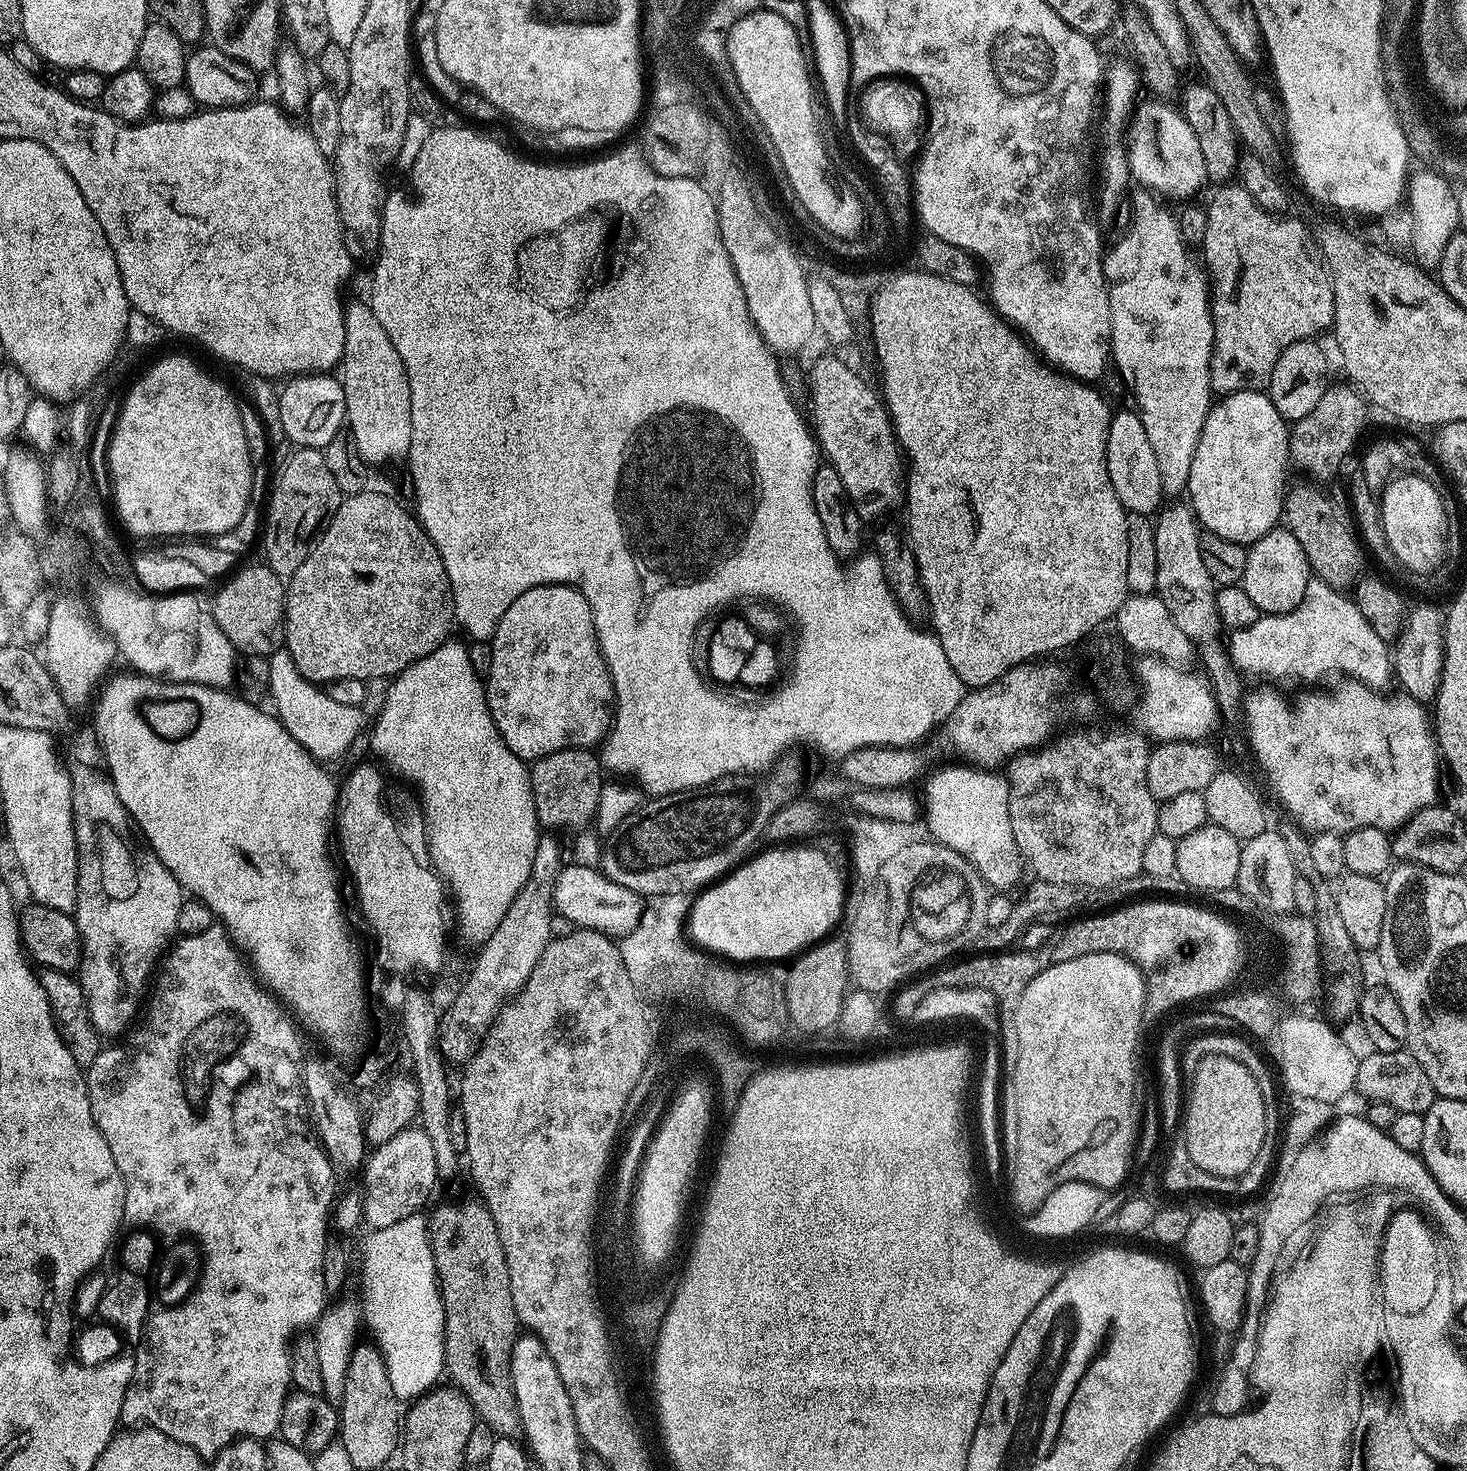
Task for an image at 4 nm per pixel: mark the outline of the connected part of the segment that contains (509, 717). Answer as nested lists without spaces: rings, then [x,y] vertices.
[[[543,584],[526,590],[526,594],[518,594],[518,598],[514,598],[510,602],[506,614],[502,614],[502,618],[496,627],[496,633],[492,636],[490,643],[492,657],[490,658],[490,670],[486,677],[488,709],[494,718],[494,726],[498,726],[506,746],[510,746],[510,750],[514,750],[514,754],[518,759],[525,762],[535,762],[546,754],[554,754],[563,748],[591,749],[593,746],[599,745],[607,737],[614,723],[612,676],[608,673],[608,663],[604,660],[602,640],[592,621],[592,611],[586,602],[586,598],[577,588],[573,588],[570,584]]]

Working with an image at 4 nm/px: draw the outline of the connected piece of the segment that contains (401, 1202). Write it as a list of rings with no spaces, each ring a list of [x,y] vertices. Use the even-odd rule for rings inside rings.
[[[420,1126],[403,1128],[390,1142],[375,1145],[362,1169],[364,1176],[363,1223],[375,1230],[394,1226],[402,1218],[415,1215],[438,1185],[433,1147]]]

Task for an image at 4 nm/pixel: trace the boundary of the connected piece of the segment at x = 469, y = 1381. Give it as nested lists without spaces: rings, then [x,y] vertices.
[[[483,1203],[476,1204],[444,1204],[436,1213],[430,1216],[430,1231],[432,1233],[432,1253],[434,1254],[434,1266],[436,1267],[436,1279],[440,1282],[440,1297],[444,1303],[444,1366],[446,1376],[455,1387],[459,1388],[460,1393],[472,1403],[477,1417],[483,1423],[489,1424],[497,1437],[515,1437],[521,1431],[519,1408],[516,1405],[515,1390],[511,1382],[511,1358],[515,1342],[518,1339],[518,1321],[516,1319],[516,1307],[512,1302],[510,1294],[510,1282],[508,1281],[508,1271],[506,1270],[506,1258],[502,1250],[502,1244],[498,1238],[498,1232],[494,1226],[494,1220],[490,1218],[487,1208]]]

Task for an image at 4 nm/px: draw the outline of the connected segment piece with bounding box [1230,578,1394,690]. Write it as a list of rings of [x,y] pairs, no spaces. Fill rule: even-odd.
[[[1315,578],[1306,586],[1306,595],[1294,610],[1277,616],[1261,614],[1254,626],[1237,628],[1231,636],[1232,660],[1244,674],[1312,676],[1315,672],[1346,672],[1347,677],[1380,690],[1394,672],[1389,645],[1362,618],[1355,599]]]

